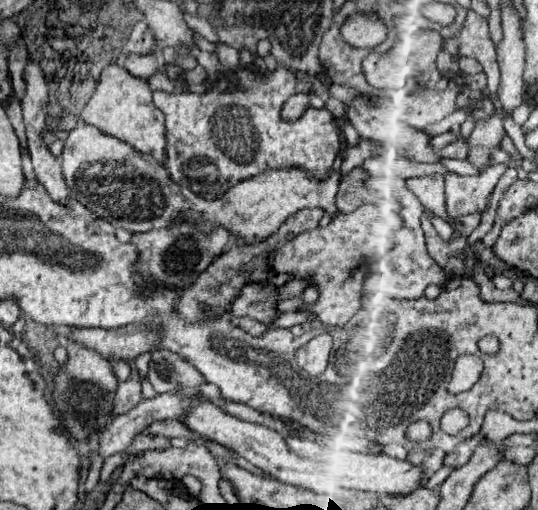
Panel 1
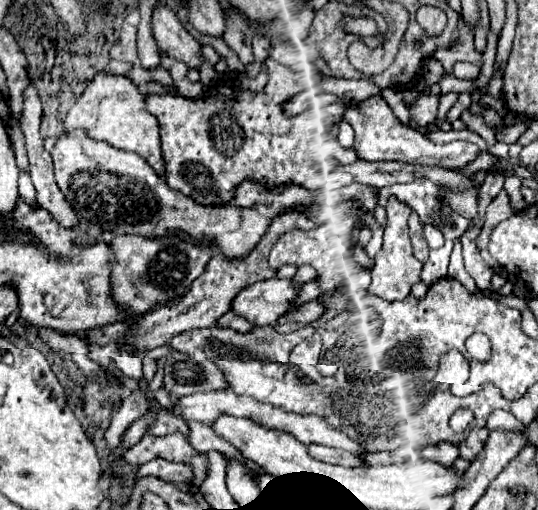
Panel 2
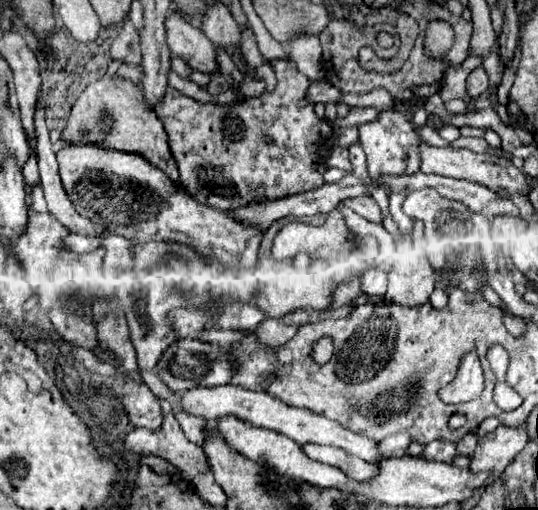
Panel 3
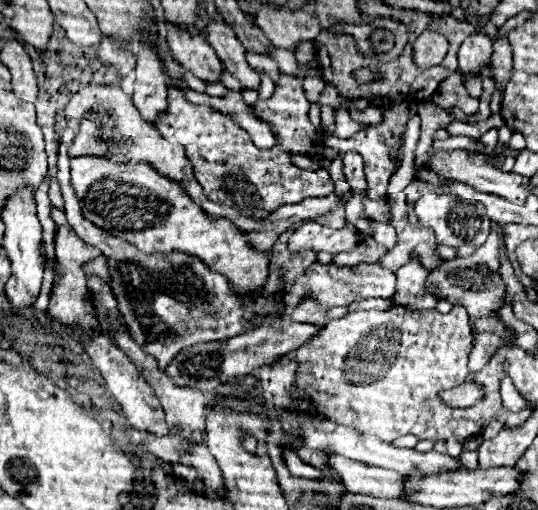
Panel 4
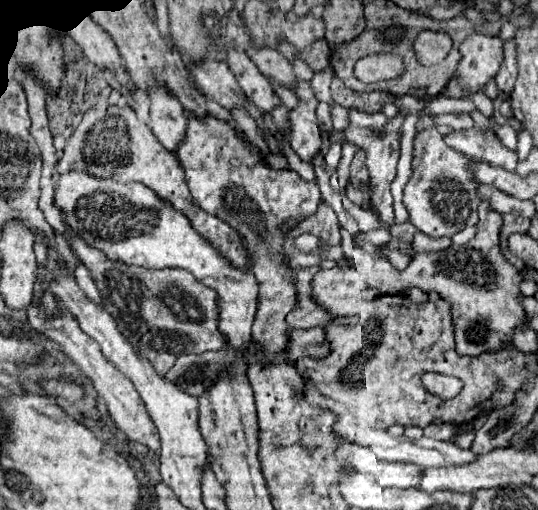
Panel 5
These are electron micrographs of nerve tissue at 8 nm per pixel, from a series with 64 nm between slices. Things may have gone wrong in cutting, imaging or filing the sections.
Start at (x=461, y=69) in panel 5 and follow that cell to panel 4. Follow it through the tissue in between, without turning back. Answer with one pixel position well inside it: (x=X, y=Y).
(x=477, y=51)

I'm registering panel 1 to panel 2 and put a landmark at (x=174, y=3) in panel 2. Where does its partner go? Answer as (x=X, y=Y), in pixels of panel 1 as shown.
(x=182, y=4)

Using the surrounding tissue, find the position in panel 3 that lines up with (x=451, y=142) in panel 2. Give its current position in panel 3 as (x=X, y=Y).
(x=460, y=149)

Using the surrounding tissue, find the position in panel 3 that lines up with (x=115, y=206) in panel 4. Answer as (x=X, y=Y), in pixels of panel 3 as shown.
(x=101, y=204)

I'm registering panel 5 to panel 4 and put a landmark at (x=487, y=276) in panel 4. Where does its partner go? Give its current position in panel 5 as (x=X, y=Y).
(x=475, y=263)

